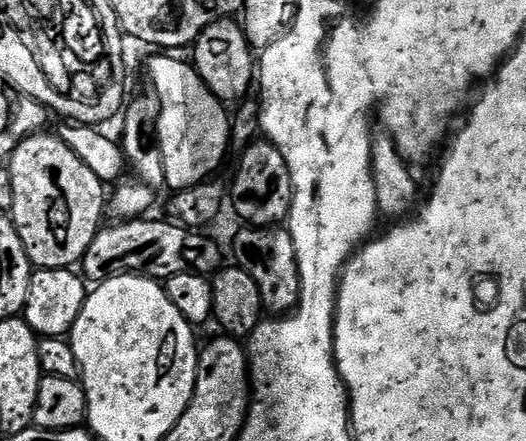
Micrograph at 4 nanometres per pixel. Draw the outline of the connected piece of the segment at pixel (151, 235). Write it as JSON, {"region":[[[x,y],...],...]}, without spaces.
{"region":[[[144,216],[140,218],[135,218],[131,221],[112,221],[110,224],[104,225],[102,229],[99,231],[99,235],[93,240],[93,244],[89,244],[89,248],[85,252],[85,256],[83,257],[83,261],[81,263],[81,274],[84,279],[88,283],[98,284],[100,282],[104,282],[106,278],[110,278],[117,274],[141,274],[149,278],[153,278],[156,280],[165,280],[169,276],[177,276],[181,272],[193,272],[194,274],[205,274],[208,276],[214,275],[216,271],[220,269],[224,265],[225,259],[223,259],[223,250],[218,246],[217,243],[214,242],[211,238],[206,238],[206,233],[196,232],[194,229],[188,228],[186,226],[181,226],[176,224],[174,221],[166,220],[167,222],[150,222],[151,218]]]}

